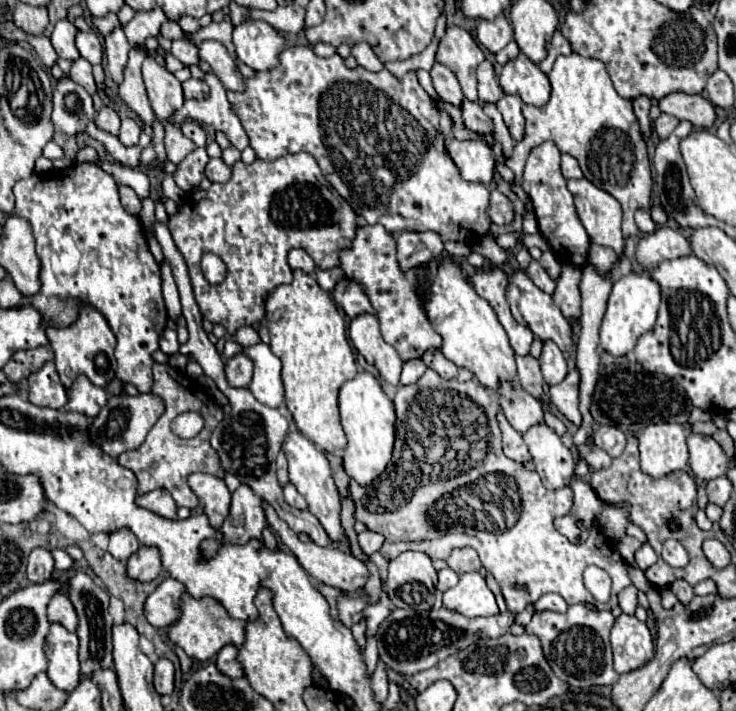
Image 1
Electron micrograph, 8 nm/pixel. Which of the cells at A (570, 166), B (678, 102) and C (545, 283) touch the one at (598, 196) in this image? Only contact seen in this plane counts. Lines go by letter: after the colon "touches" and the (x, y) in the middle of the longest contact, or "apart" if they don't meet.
A: touches (574, 178)
B: apart
C: apart

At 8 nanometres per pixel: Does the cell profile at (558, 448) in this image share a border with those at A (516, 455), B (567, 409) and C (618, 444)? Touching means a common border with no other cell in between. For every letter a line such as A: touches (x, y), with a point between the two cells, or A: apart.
A: touches (527, 446)
B: apart
C: apart

